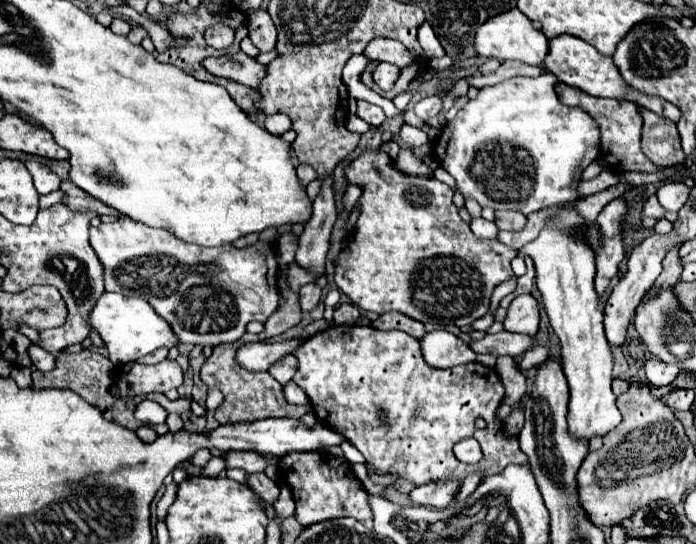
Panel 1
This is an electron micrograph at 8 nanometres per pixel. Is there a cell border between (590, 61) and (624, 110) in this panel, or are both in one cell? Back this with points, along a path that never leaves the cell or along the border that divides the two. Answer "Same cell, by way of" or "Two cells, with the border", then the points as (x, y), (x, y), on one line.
Two cells, with the border (561, 82), (570, 85), (570, 87), (577, 87), (589, 96), (631, 101), (640, 108)

